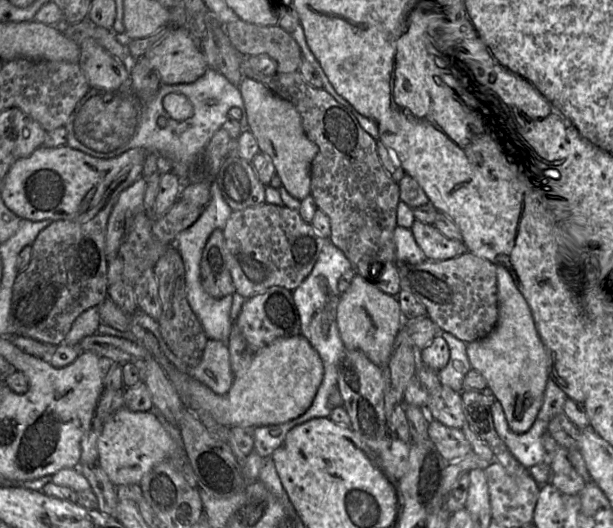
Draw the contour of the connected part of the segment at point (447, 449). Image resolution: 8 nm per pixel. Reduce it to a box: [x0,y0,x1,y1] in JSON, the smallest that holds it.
[428,419,471,462]

